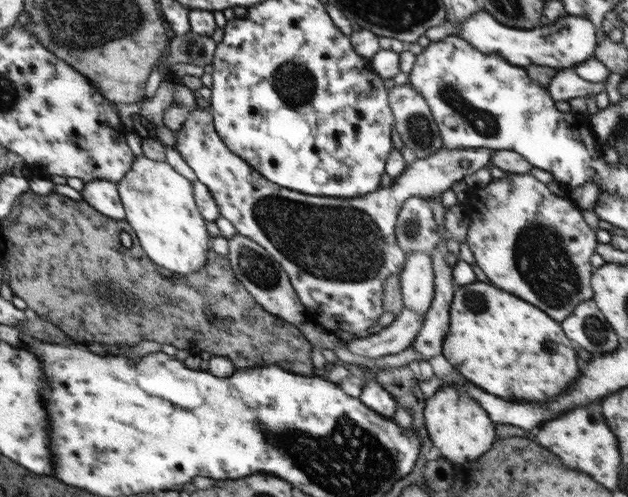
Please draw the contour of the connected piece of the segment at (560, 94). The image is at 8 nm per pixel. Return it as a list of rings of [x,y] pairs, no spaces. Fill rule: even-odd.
[[[565,69],[564,71],[556,72],[556,75],[552,76],[550,82],[546,86],[548,95],[556,101],[567,101],[572,97],[594,97],[601,91],[606,92],[606,81],[600,81],[598,83],[592,83],[580,79],[572,69]]]

